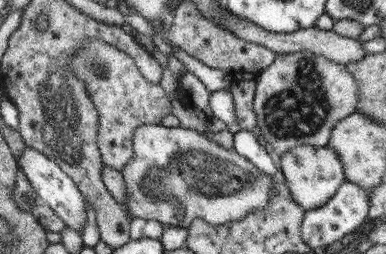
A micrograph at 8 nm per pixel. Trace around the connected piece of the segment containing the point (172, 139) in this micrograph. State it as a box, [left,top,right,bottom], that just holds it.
[121,126,277,228]

